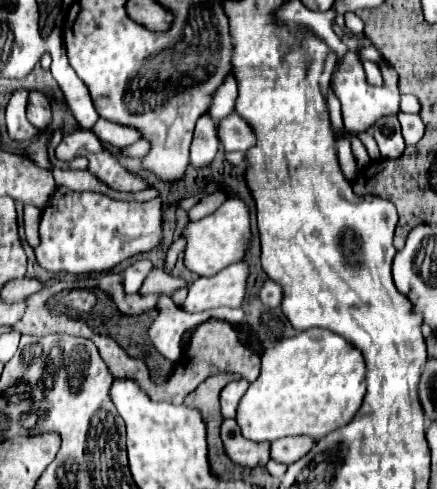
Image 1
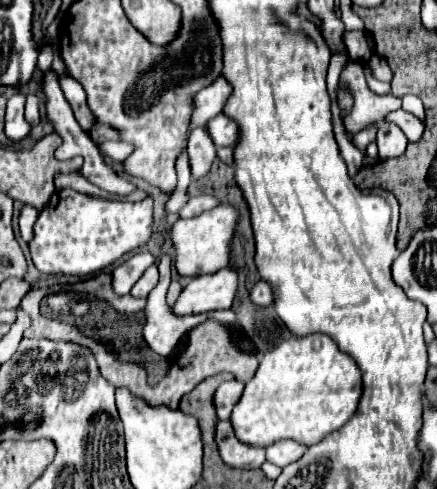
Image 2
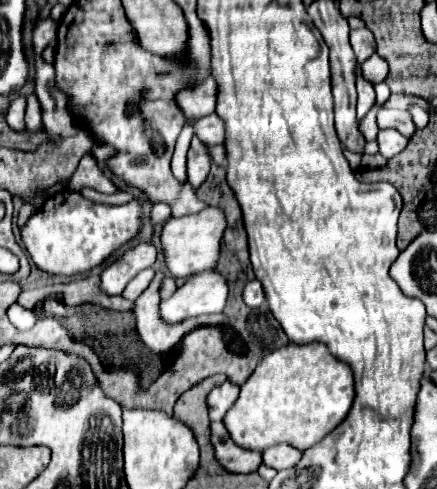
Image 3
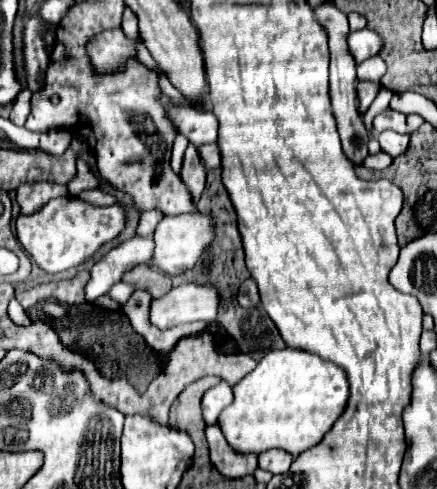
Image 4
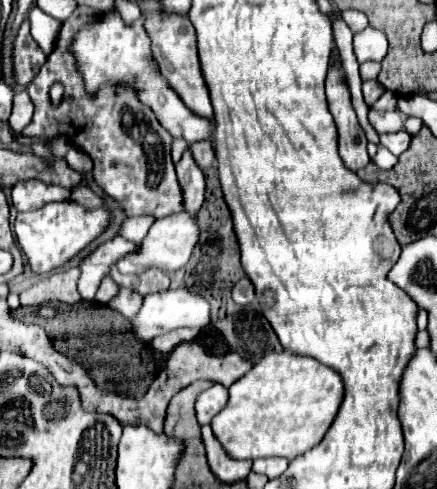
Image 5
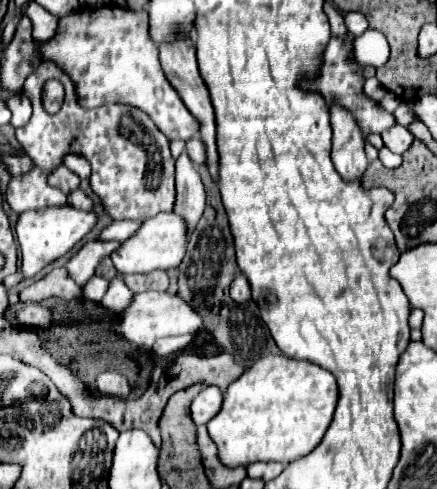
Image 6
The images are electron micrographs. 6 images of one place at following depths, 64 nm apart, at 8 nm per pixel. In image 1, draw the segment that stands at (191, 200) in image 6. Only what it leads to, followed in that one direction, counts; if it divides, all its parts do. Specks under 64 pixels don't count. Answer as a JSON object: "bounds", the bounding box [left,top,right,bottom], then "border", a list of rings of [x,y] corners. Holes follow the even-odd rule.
{"bounds":[190,116,218,168],"border":[[[200,116],[196,122],[192,146],[190,146],[190,164],[194,168],[206,168],[218,152],[216,140],[216,122],[210,116]]]}

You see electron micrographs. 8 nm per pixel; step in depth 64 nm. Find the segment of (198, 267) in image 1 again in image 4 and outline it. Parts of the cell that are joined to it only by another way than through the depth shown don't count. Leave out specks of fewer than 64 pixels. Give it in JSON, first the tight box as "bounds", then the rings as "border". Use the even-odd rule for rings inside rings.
{"bounds":[148,212,212,276],"border":[[[200,212],[164,216],[154,232],[154,256],[150,258],[148,266],[156,266],[170,276],[178,276],[196,264],[196,260],[210,246],[210,242],[212,242],[212,218],[206,218]]]}

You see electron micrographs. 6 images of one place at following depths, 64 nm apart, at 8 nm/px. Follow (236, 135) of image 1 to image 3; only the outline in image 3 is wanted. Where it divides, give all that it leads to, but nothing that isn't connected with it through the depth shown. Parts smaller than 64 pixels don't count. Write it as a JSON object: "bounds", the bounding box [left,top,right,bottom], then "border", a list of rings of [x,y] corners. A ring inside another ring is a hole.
{"bounds":[192,114,224,146],"border":[[[208,114],[196,120],[192,124],[192,130],[194,130],[194,136],[198,136],[202,144],[216,146],[224,142],[224,124],[220,124],[220,118],[216,114]]]}

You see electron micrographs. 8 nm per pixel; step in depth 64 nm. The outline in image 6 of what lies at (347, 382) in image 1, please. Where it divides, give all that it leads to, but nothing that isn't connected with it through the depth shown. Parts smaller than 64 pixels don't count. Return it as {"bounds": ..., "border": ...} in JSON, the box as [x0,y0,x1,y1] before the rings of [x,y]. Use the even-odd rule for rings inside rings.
{"bounds":[208,354,338,468],"border":[[[284,354],[264,356],[254,362],[236,382],[224,392],[222,410],[208,422],[208,434],[218,446],[218,458],[226,468],[248,466],[252,462],[280,462],[290,464],[310,454],[322,440],[326,428],[332,422],[332,414],[338,400],[338,388],[334,376],[306,360],[292,360]]]}

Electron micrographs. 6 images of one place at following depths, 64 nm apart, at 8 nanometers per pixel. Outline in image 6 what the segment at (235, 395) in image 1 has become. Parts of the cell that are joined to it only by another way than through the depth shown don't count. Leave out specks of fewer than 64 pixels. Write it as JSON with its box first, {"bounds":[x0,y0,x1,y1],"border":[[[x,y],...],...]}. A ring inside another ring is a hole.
{"bounds":[190,386,222,426],"border":[[[208,386],[204,388],[190,406],[190,414],[196,426],[200,424],[208,424],[208,420],[212,420],[222,406],[222,392],[216,386]]]}

